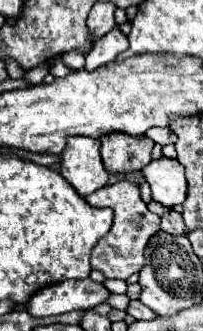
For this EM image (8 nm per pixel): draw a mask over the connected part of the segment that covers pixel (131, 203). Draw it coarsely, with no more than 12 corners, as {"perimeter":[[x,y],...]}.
{"perimeter":[[118,181],[84,197],[114,209],[114,225],[92,249],[106,279],[138,273],[160,217],[138,183]]}

